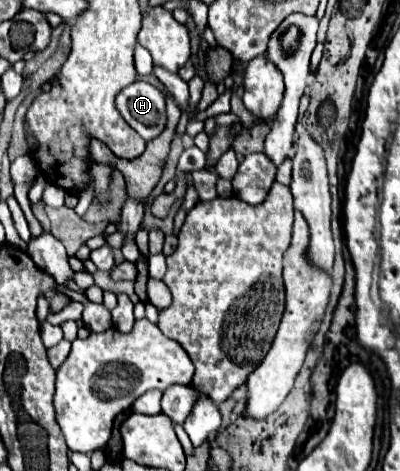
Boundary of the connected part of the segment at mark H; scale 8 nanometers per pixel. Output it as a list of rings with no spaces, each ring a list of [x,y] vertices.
[[[136,81],[122,89],[116,97],[116,105],[124,121],[134,127],[144,141],[158,137],[166,127],[164,93],[146,81]]]

